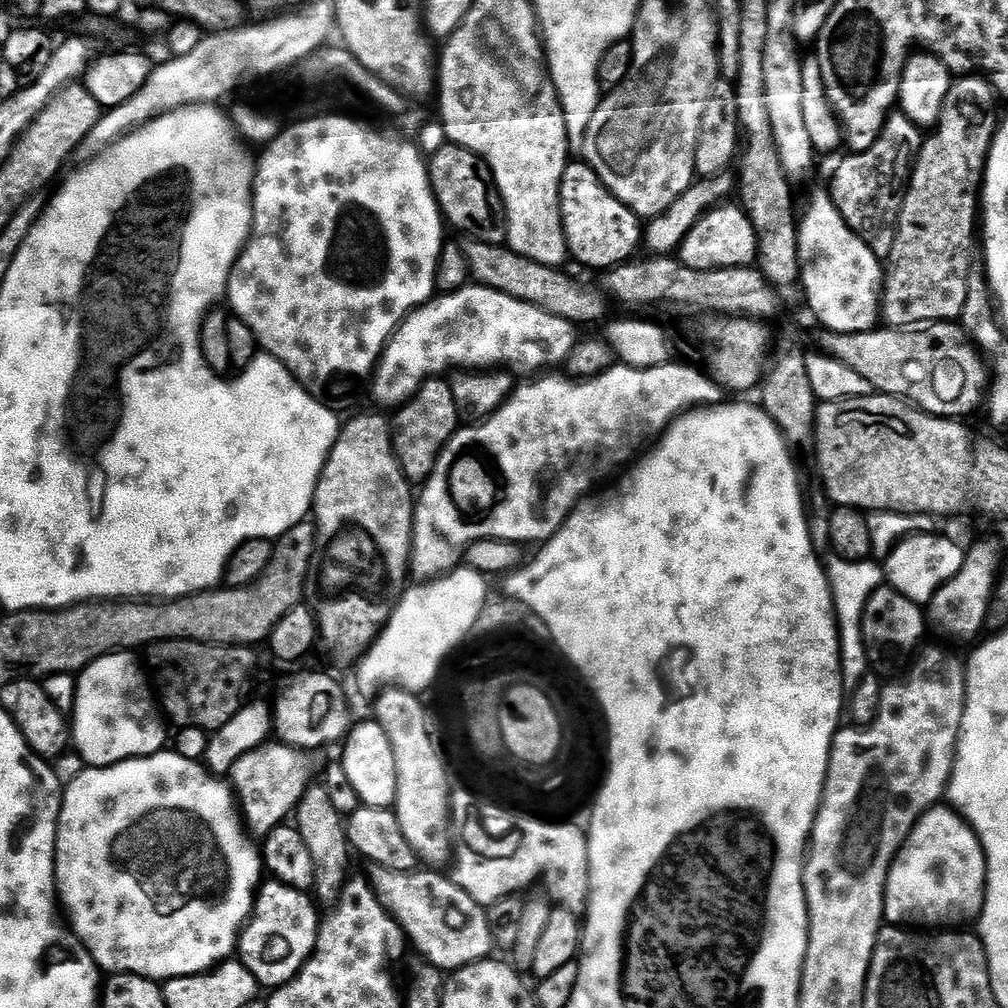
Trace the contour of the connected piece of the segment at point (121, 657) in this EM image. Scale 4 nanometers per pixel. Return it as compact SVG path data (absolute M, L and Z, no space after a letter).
M128 650L111 652L98 658L89 668L79 673L76 681L76 701L70 713L70 740L85 765L105 768L123 760L133 760L136 756L153 756L161 751L160 727L166 724L165 717L158 707L153 685L145 669Z

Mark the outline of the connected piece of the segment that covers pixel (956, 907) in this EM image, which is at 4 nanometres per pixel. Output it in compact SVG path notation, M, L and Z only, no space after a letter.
M939 804L924 812L892 861L884 887L884 918L892 926L916 926L918 922L933 928L962 926L982 913L986 888L980 840L955 809Z

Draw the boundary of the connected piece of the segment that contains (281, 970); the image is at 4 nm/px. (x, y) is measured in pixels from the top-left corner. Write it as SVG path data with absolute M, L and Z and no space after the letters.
M279 882L271 883L265 883L256 893L256 902L252 909L251 919L238 937L238 956L250 970L250 974L254 974L257 985L264 987L265 984L268 990L275 990L282 984L289 984L300 973L306 961L312 957L321 921L316 920L317 905L308 892L300 892L296 888L290 888L287 884Z

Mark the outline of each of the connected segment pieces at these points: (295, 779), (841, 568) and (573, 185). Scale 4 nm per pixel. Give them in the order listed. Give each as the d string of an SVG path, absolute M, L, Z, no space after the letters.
M265 742L242 754L242 758L232 764L230 787L238 801L243 823L253 833L267 834L273 828L281 827L287 821L284 819L287 816L289 819L295 813L297 804L313 783L312 760L308 756L311 755L302 748L292 748L289 744L279 742Z
M841 558L833 559L830 562L827 561L826 571L832 590L832 601L835 604L836 625L839 630L840 673L843 676L845 691L851 692L870 670L868 649L864 644L864 612L866 602L883 585L883 567L872 560L850 562Z
M586 162L569 163L562 174L560 183L560 218L563 239L568 239L568 248L580 264L588 268L611 270L625 262L631 261L636 247L642 244L642 220L631 208L627 208L614 193L598 178L598 174Z

